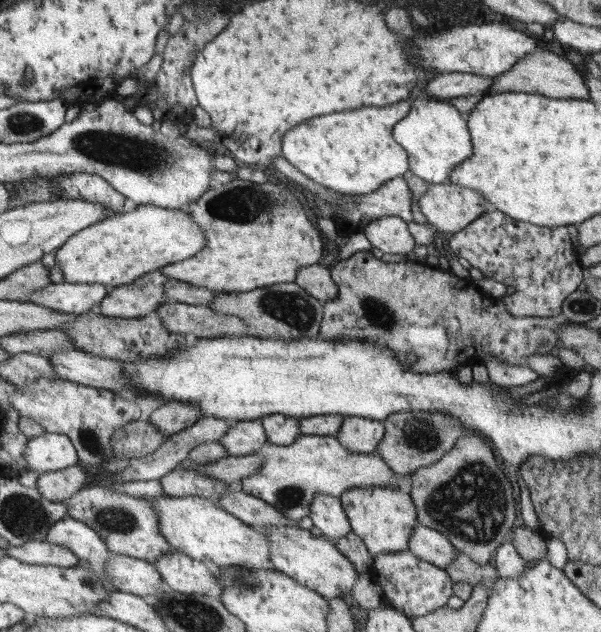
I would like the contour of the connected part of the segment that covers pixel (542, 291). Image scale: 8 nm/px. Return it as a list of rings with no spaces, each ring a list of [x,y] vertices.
[[[489,210],[463,230],[455,232],[447,240],[447,248],[453,252],[455,258],[467,260],[473,268],[481,270],[485,278],[493,278],[505,286],[513,286],[515,292],[511,296],[499,298],[499,302],[505,306],[507,314],[515,318],[531,316],[531,318],[551,318],[561,314],[561,304],[569,294],[577,290],[581,280],[585,280],[583,266],[579,264],[579,258],[575,254],[573,242],[569,240],[567,228],[541,228],[541,226],[531,226],[527,222],[517,222],[497,210]]]

